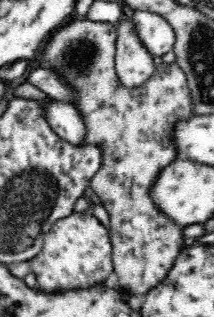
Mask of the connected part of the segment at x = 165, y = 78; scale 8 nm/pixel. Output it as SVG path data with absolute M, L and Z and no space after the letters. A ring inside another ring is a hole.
M72 16L43 41L39 57L35 58L35 61L39 61L40 67L54 69L62 81L69 83L68 87L76 91L78 102L74 106L81 114L86 128L84 145L98 145L102 151L103 165L93 174L90 187L100 197L110 217L112 262L119 281L118 288L121 288L129 299L135 297L140 301L143 295L168 276L177 255L185 247L181 232L183 228L175 224L175 221L169 220L161 210L157 210L155 202L149 196L149 187L155 183L163 167L177 160L177 146L171 140L171 131L194 115L193 100L187 88L187 74L176 61L159 64L155 73L138 88L123 85L117 76L114 62L116 28L116 24Z

